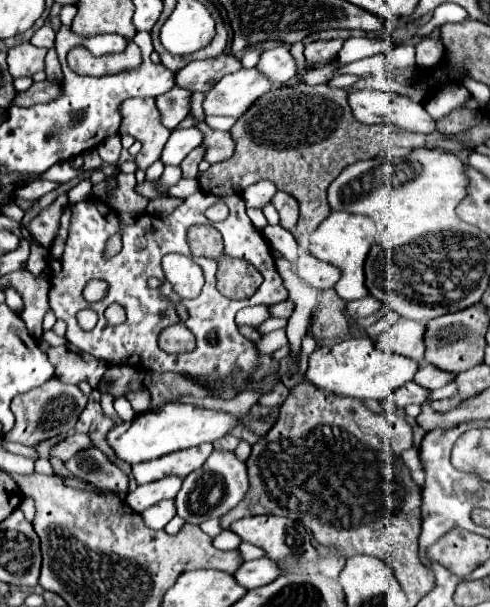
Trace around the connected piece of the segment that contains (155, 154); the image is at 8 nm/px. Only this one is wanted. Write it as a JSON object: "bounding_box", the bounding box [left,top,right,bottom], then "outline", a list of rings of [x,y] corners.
{"bounding_box":[119,99,171,169],"outline":[[[127,99],[119,109],[123,113],[123,127],[119,127],[119,133],[131,133],[143,143],[141,151],[135,155],[135,163],[139,169],[147,169],[161,157],[171,131],[161,125],[153,99]]]}

